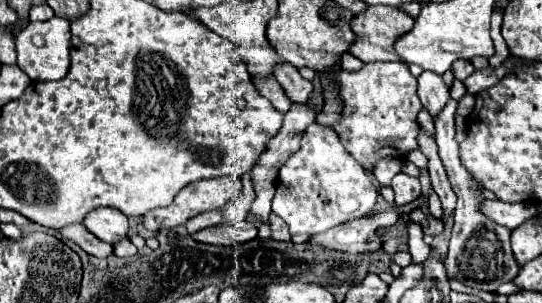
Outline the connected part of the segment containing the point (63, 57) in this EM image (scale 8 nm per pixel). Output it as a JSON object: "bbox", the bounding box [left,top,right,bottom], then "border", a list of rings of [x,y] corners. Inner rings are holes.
{"bbox":[16,16,70,80],"border":[[[54,16],[46,22],[30,22],[18,36],[16,36],[16,52],[18,52],[18,66],[32,78],[32,80],[60,80],[68,74],[70,68],[70,22],[64,18]]]}

